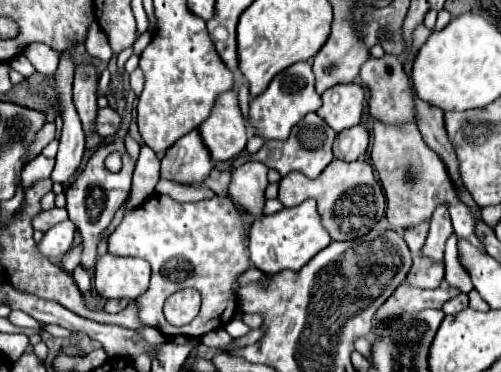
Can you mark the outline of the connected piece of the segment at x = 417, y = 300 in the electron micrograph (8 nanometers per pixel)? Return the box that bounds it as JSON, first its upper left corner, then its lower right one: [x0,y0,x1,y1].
[376,283,458,321]

